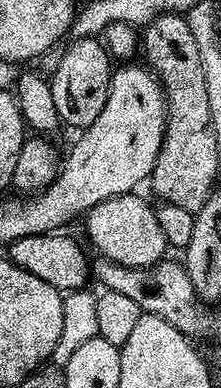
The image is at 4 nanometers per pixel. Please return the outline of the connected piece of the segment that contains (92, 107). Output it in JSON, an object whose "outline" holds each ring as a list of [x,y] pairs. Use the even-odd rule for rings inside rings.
{"outline":[[[81,37],[71,43],[60,55],[55,65],[55,74],[50,74],[49,80],[60,122],[64,126],[72,125],[75,131],[82,131],[93,123],[93,119],[97,119],[97,115],[101,115],[101,107],[105,107],[113,72],[113,58],[104,42],[95,37]]]}

